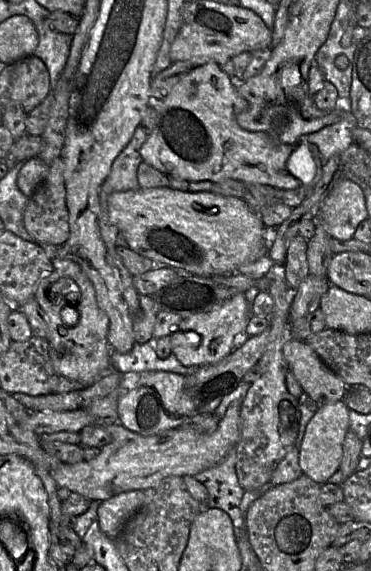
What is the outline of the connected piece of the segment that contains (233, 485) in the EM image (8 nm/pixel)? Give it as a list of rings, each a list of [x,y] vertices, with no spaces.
[[[236,446],[229,450],[219,464],[197,473],[194,477],[208,491],[208,498],[204,507],[221,509],[230,516],[234,535],[238,542],[241,528],[246,528],[245,518],[240,510],[240,503],[245,490],[238,482],[235,463]]]

